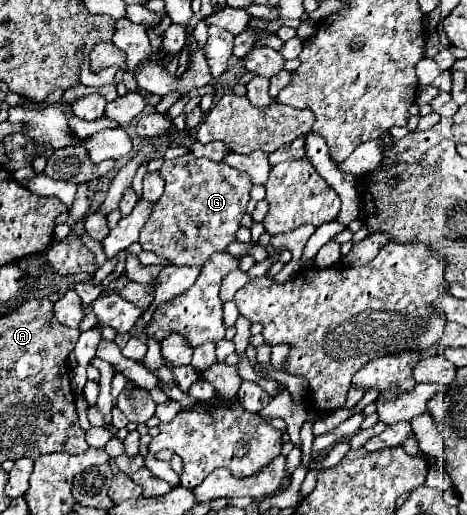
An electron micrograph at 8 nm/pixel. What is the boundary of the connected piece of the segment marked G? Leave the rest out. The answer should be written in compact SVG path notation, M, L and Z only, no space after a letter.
M185 153L177 159L165 161L159 169L161 179L165 181L165 191L161 199L155 203L147 223L141 229L139 243L143 251L153 251L155 255L167 259L179 267L203 267L213 253L225 251L237 237L241 227L241 217L245 215L245 207L249 203L249 191L253 187L251 177L243 171L235 171L227 167L227 163L215 163L211 159L197 159L193 153Z

